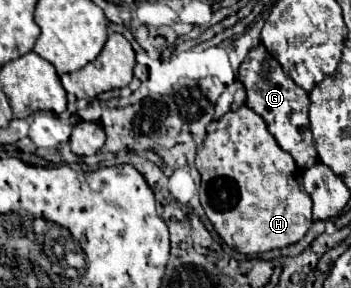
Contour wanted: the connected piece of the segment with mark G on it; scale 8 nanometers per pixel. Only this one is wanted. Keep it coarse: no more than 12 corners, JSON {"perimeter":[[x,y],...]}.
{"perimeter":[[263,43],[247,53],[245,103],[297,167],[315,165],[299,89]]}

